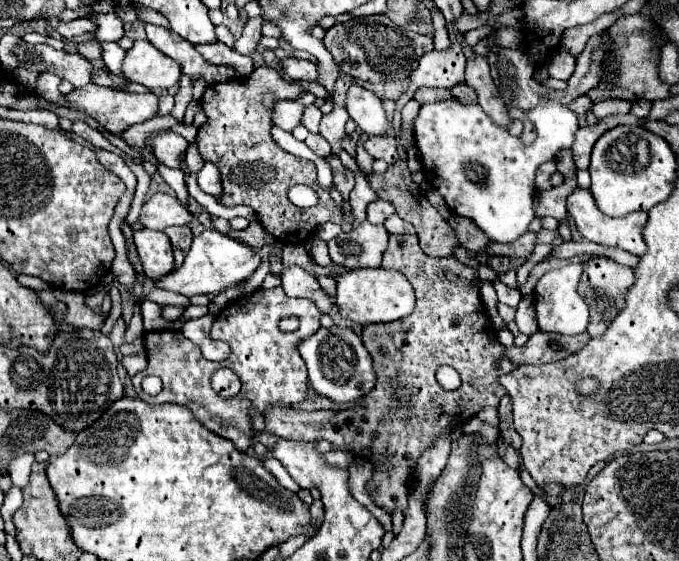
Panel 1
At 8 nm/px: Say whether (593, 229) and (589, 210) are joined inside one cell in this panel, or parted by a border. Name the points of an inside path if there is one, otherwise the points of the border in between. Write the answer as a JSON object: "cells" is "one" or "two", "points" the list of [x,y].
{"cells":"one","points":[[593,220]]}

